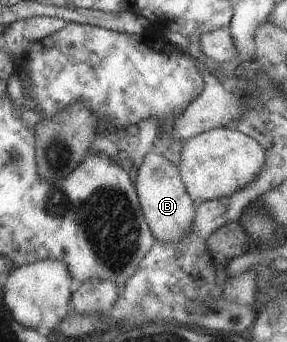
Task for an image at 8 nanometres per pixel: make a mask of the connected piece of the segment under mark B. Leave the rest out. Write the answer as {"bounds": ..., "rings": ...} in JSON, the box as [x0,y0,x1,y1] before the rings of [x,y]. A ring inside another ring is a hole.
{"bounds":[133,151,195,243],"rings":[[[158,151],[146,153],[136,166],[136,177],[134,177],[133,184],[138,205],[154,240],[160,243],[178,241],[180,237],[188,233],[192,219],[194,219],[195,204],[186,193],[176,166],[172,165],[165,156]]]}

